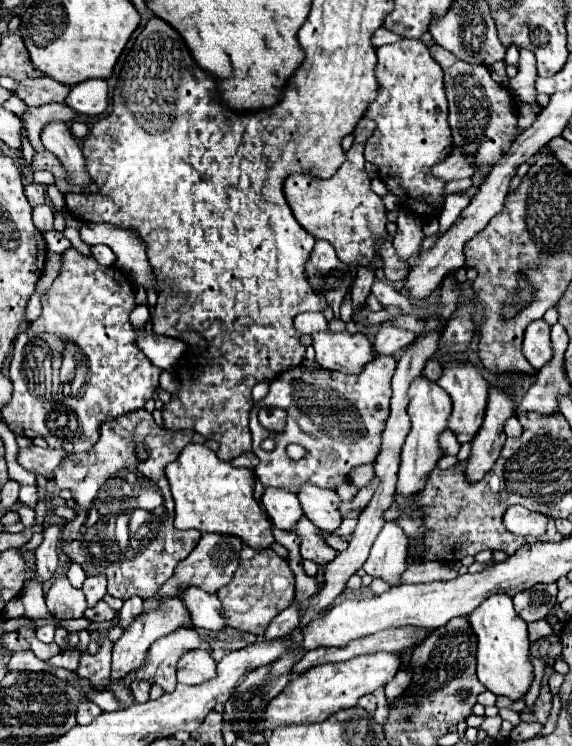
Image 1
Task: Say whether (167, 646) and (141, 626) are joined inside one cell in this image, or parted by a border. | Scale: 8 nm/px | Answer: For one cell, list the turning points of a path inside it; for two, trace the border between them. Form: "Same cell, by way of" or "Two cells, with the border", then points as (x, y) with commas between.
Two cells, with the border (130, 687), (120, 685), (119, 680), (122, 680), (128, 673), (143, 666), (151, 644), (179, 628), (192, 627)

